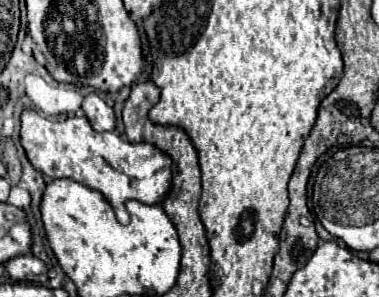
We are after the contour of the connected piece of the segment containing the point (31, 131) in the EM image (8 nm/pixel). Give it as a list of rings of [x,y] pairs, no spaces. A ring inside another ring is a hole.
[[[33,109],[21,113],[21,145],[29,163],[51,179],[73,179],[89,189],[99,191],[115,209],[117,219],[127,223],[123,203],[137,199],[141,203],[161,203],[171,185],[171,159],[149,143],[129,143],[113,133],[95,131],[85,117],[69,117],[61,121],[47,119]]]

